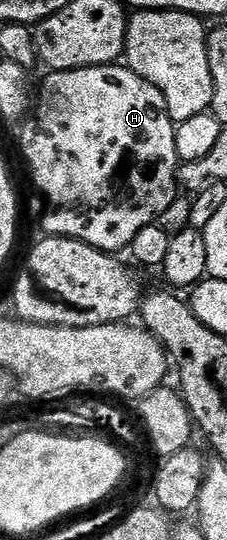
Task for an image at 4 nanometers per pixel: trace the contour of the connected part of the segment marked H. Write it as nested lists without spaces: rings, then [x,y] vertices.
[[[115,62],[112,64],[88,64],[85,68],[64,68],[49,73],[50,77],[42,84],[42,93],[38,96],[38,105],[21,121],[22,133],[18,136],[18,144],[22,147],[22,156],[30,167],[30,176],[36,187],[42,191],[46,199],[46,213],[42,216],[43,233],[46,236],[67,236],[73,240],[84,242],[102,252],[118,254],[121,248],[129,249],[136,234],[149,224],[157,221],[161,214],[176,198],[178,191],[177,170],[180,166],[176,150],[176,122],[166,109],[164,94],[152,82],[148,82],[140,74],[133,72],[128,66]]]

